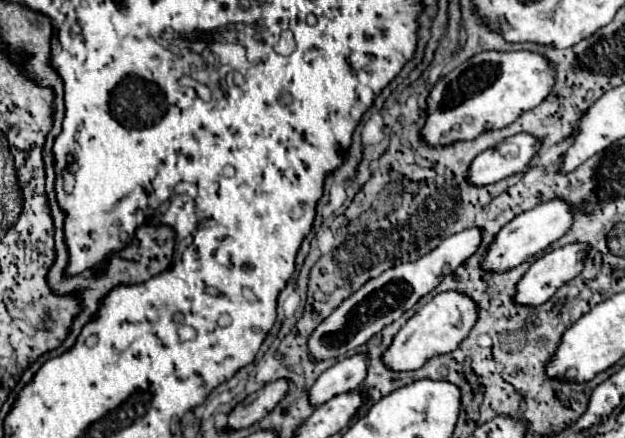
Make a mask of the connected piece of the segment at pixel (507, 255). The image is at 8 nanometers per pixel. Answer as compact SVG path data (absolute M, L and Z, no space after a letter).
M550 199L544 201L540 205L536 205L530 211L524 211L522 215L518 215L516 219L512 219L496 237L496 241L492 243L486 261L482 263L482 267L486 271L508 271L516 265L520 265L522 261L526 261L528 257L544 251L550 243L558 241L566 231L570 231L574 223L574 205L570 205L570 201L566 199Z

